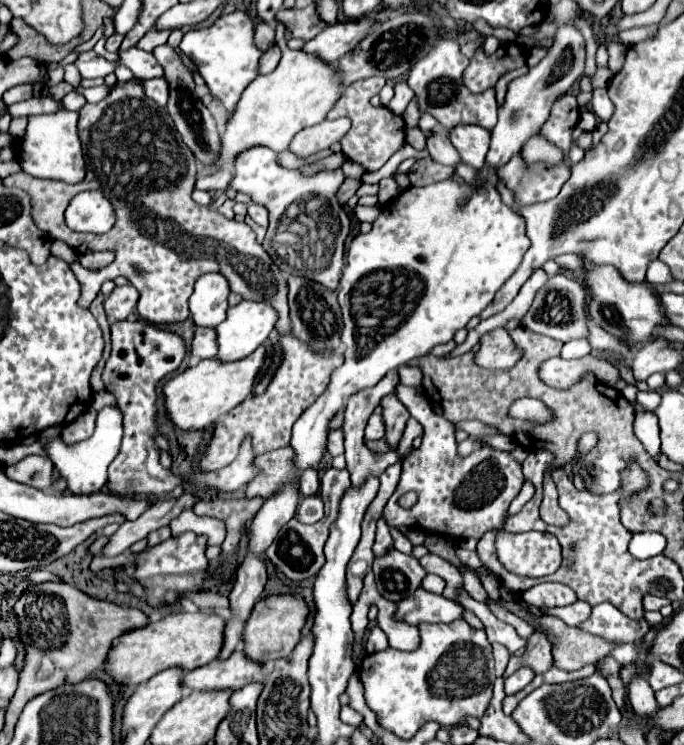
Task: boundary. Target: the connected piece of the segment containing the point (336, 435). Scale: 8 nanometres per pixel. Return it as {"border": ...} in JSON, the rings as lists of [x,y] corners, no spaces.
{"border":[[[336,428],[330,432],[330,438],[328,438],[328,452],[332,456],[338,456],[344,452],[344,436],[342,436],[342,430]]]}

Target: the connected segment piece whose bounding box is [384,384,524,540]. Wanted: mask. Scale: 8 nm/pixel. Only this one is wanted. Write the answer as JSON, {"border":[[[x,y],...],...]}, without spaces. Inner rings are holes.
{"border":[[[400,384],[398,396],[408,408],[410,416],[424,426],[424,434],[422,446],[402,462],[398,488],[384,508],[386,522],[390,526],[414,526],[416,530],[426,528],[424,532],[450,534],[452,538],[462,540],[478,540],[486,530],[500,530],[506,520],[506,510],[510,502],[516,498],[524,484],[520,462],[510,452],[498,452],[488,446],[462,458],[456,452],[458,442],[454,438],[456,428],[452,422],[436,416],[430,408],[430,402],[422,398],[414,388]],[[410,490],[418,494],[418,502],[410,510],[404,510],[398,506],[398,498]]]}

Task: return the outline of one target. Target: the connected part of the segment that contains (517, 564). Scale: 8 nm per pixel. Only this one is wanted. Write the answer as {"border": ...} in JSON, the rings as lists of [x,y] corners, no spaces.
{"border":[[[498,532],[496,550],[500,562],[514,574],[546,576],[560,568],[562,552],[552,534],[506,534]]]}

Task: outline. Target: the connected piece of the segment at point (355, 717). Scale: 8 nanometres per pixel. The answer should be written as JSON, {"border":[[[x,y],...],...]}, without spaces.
{"border":[[[342,706],[340,720],[346,722],[346,724],[352,724],[352,726],[360,726],[362,724],[362,716],[356,710],[352,710],[350,706]]]}

